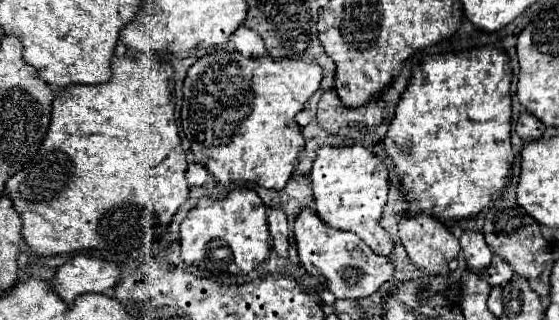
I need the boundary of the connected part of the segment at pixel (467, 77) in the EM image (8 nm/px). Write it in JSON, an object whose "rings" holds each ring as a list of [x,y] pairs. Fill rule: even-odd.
{"rings":[[[478,48],[478,50],[470,50],[470,52],[460,52],[460,54],[448,54],[448,56],[432,56],[426,62],[417,63],[412,69],[412,78],[410,86],[404,92],[404,98],[400,98],[400,104],[396,106],[396,114],[394,120],[390,124],[390,130],[384,138],[384,146],[386,146],[386,156],[390,158],[390,162],[394,164],[394,170],[400,178],[400,190],[402,190],[402,198],[406,204],[406,216],[418,216],[418,214],[426,214],[426,216],[434,216],[438,220],[464,220],[464,218],[474,218],[484,206],[488,206],[490,202],[498,200],[506,188],[506,184],[510,182],[510,172],[512,172],[512,162],[514,162],[514,154],[512,154],[512,146],[510,146],[510,80],[512,80],[512,68],[510,68],[510,58],[506,56],[506,52],[502,48]]]}

